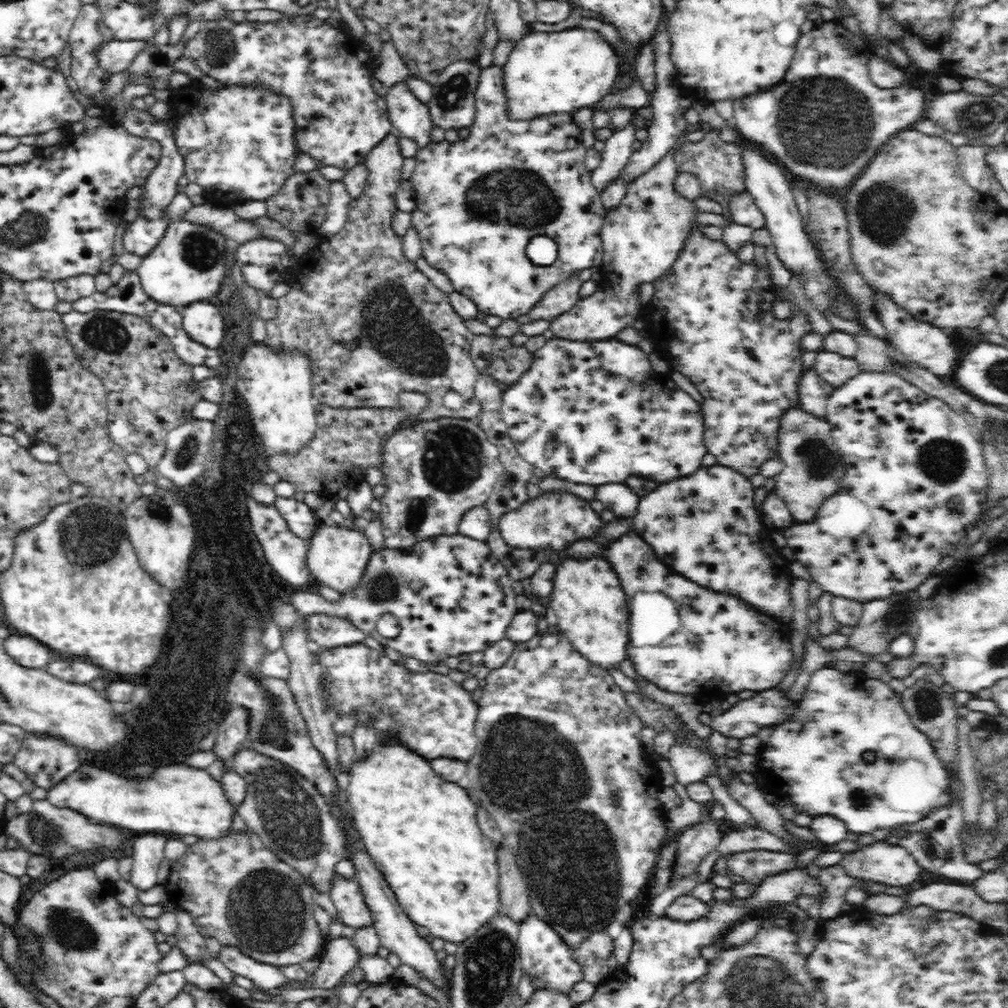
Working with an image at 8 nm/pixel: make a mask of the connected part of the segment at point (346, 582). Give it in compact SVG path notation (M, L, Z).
M316 518L314 528L310 530L308 537L306 560L312 576L338 592L348 590L358 582L370 554L374 551L366 535L359 531L358 525L354 524L350 528L342 524L326 524L324 519Z

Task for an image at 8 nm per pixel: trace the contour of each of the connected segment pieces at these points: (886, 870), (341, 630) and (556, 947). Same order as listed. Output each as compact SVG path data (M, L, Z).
M874 844L860 847L858 852L847 853L840 863L854 878L906 886L918 882L924 874L924 868L916 860L903 846Z
M325 614L307 615L307 631L315 646L340 646L350 642L363 642L365 634L350 621Z
M530 912L519 922L517 945L520 951L523 968L531 972L533 986L549 984L553 988L569 992L578 981L583 980L580 965L576 963L574 951L562 945L558 933L544 922L538 915Z

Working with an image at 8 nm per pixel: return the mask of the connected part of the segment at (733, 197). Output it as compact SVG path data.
M745 190L732 192L728 199L728 208L733 222L751 226L753 229L765 226L765 216L754 202L752 195Z

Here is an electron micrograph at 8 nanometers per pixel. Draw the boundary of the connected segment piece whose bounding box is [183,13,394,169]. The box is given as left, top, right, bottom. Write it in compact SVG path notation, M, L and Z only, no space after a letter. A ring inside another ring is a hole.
M312 13L298 15L293 21L277 23L235 23L226 18L210 20L192 39L186 40L183 48L186 58L222 84L265 82L272 90L289 96L298 127L299 150L311 154L321 166L335 164L351 169L362 162L372 146L384 138L384 134L394 129L385 95L374 88L373 80L376 79L378 66L366 46L356 37L341 28L332 27Z

